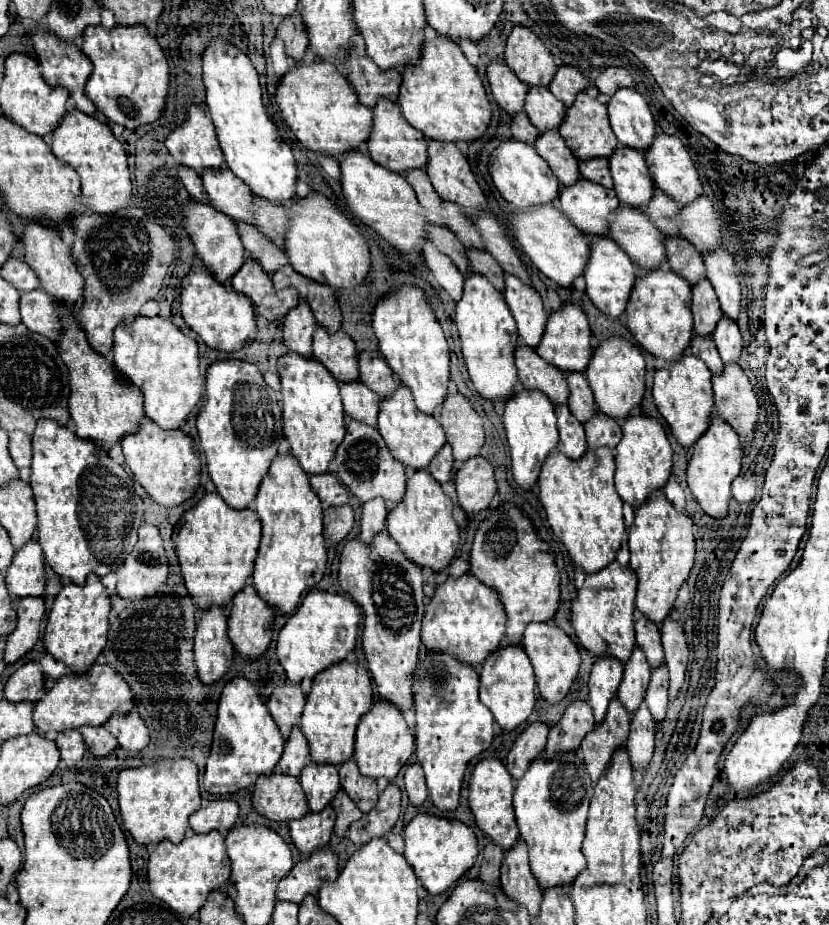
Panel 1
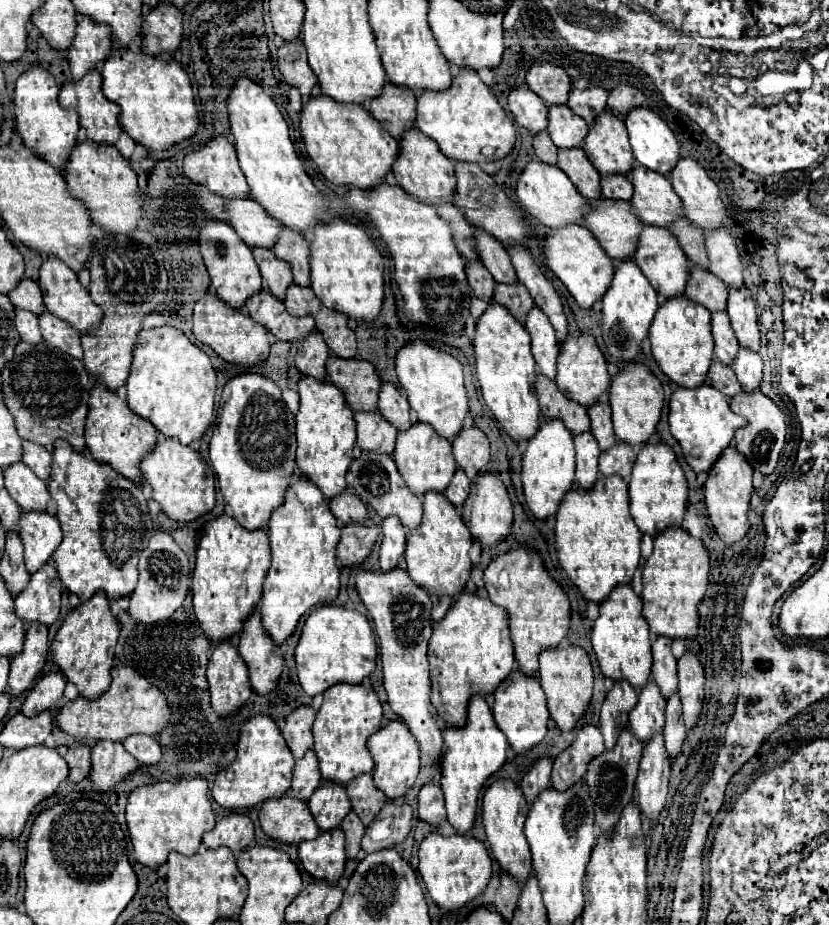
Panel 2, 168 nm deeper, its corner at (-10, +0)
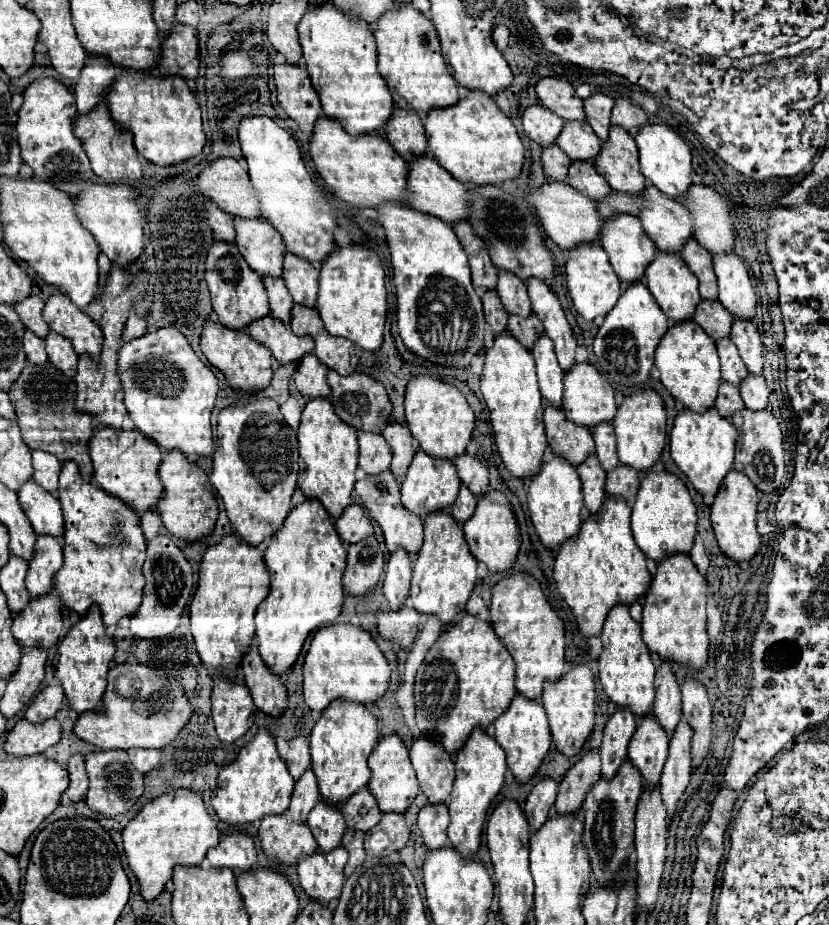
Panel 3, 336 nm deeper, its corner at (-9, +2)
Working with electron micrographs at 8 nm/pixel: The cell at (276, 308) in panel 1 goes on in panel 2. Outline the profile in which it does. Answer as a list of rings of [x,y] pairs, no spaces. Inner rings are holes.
[[[260,292],[260,294],[252,296],[246,302],[246,312],[252,320],[262,324],[276,340],[282,340],[282,342],[304,340],[314,330],[312,318],[290,316],[284,310],[284,304],[268,292]]]

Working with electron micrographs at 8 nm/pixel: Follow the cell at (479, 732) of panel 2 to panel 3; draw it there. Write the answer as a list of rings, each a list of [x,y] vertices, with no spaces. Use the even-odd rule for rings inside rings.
[[[479,726],[471,732],[471,736],[459,748],[459,752],[453,754],[453,760],[455,760],[455,782],[447,802],[451,816],[449,842],[461,852],[461,856],[469,858],[481,844],[481,830],[487,816],[487,808],[491,806],[491,800],[497,796],[497,792],[503,786],[507,764],[503,748],[487,730]]]

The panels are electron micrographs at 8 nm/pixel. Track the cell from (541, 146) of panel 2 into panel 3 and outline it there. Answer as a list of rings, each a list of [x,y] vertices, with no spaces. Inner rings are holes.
[[[551,144],[551,148],[543,148],[541,154],[541,162],[543,162],[543,170],[551,180],[565,180],[567,176],[567,168],[571,164],[571,158],[557,146]]]

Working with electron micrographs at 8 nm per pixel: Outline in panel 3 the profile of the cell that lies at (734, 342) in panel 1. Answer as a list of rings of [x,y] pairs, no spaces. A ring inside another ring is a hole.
[[[749,374],[739,384],[739,388],[741,388],[741,398],[745,402],[745,408],[765,408],[767,406],[769,388],[761,374]]]

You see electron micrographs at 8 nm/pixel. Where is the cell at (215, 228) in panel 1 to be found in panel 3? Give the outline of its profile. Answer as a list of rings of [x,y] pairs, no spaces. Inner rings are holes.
[[[215,240],[209,248],[207,260],[205,260],[205,280],[211,292],[213,310],[219,318],[219,322],[227,324],[229,328],[245,328],[251,320],[267,316],[269,314],[269,300],[267,290],[261,282],[261,276],[255,274],[243,260],[241,252],[235,244],[219,242]]]

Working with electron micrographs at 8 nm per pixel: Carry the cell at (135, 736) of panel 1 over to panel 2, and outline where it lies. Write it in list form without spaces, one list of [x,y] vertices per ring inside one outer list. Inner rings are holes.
[[[134,734],[134,736],[128,736],[122,744],[124,744],[124,748],[126,748],[140,764],[152,766],[152,764],[158,764],[158,762],[160,762],[162,750],[160,750],[160,744],[158,744],[152,736]]]

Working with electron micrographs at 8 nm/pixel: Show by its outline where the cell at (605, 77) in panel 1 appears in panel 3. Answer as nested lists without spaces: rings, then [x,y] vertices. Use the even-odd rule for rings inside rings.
[[[615,100],[615,106],[611,110],[611,122],[635,132],[641,124],[647,122],[647,116],[639,106],[631,104],[629,100]]]

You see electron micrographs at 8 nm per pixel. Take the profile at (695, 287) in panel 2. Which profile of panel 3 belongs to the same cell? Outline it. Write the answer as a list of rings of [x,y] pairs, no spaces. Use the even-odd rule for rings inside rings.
[[[701,300],[695,308],[693,320],[705,328],[705,332],[713,338],[719,340],[723,336],[729,336],[731,332],[731,324],[733,324],[733,316],[727,308],[723,308],[723,304],[719,300]]]

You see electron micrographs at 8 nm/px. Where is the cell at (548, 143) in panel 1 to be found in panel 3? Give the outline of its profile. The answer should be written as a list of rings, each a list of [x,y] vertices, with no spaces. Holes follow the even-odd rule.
[[[575,160],[569,166],[567,184],[571,184],[573,188],[577,188],[581,194],[585,194],[587,198],[591,198],[595,202],[603,200],[611,192],[611,186],[607,184],[607,180],[603,176],[597,174],[595,166],[591,162],[583,162],[583,160]]]

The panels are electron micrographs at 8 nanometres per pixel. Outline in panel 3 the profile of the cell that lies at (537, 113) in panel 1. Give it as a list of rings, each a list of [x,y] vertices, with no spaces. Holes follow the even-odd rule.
[[[565,122],[563,132],[557,138],[557,146],[571,158],[571,160],[587,160],[593,162],[593,158],[599,154],[601,140],[591,132],[591,126],[587,122]]]

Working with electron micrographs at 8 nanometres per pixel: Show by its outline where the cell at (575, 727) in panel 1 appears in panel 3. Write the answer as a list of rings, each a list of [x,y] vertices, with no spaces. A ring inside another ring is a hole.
[[[589,748],[561,778],[559,792],[555,800],[555,810],[559,814],[577,812],[585,800],[591,784],[601,776],[601,758],[597,748]]]

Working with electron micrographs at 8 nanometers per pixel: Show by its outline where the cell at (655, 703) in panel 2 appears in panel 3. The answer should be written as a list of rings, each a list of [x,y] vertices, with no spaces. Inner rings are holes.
[[[653,712],[641,716],[639,726],[629,742],[629,758],[643,774],[645,786],[657,784],[665,758],[669,736]]]

